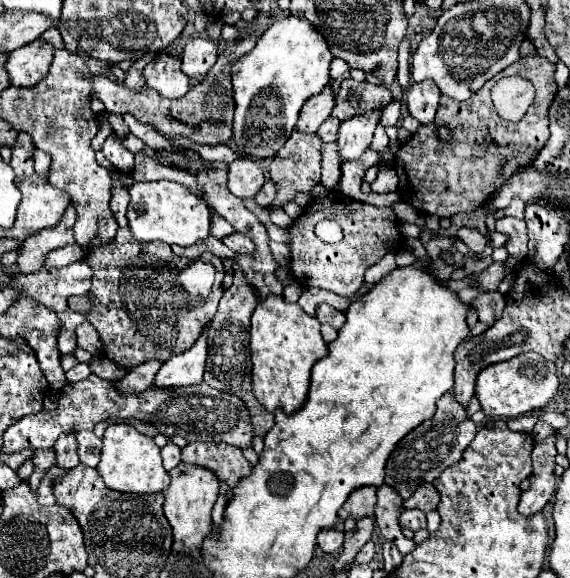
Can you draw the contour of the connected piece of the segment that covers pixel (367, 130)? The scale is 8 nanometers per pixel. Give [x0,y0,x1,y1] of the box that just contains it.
[336,112,380,162]

